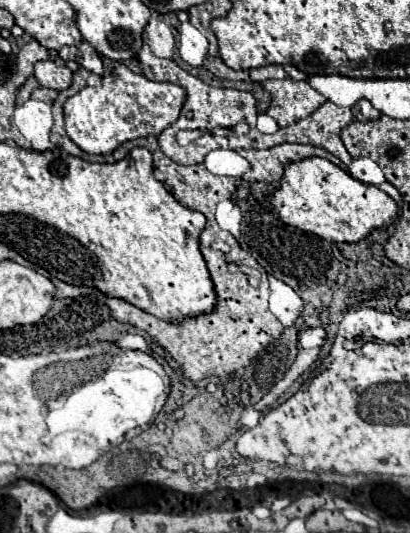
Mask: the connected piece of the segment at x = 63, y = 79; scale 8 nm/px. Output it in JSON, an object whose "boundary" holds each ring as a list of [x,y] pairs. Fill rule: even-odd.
{"boundary":[[[51,59],[35,63],[35,77],[41,87],[51,87],[55,91],[67,89],[71,85],[71,69],[65,65],[57,65]]]}

